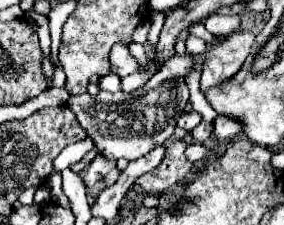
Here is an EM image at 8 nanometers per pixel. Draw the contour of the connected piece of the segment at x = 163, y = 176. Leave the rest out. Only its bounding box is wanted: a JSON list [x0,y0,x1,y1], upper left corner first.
[127,141,193,199]

